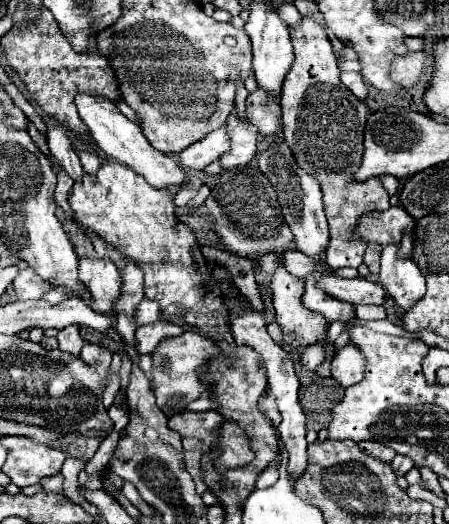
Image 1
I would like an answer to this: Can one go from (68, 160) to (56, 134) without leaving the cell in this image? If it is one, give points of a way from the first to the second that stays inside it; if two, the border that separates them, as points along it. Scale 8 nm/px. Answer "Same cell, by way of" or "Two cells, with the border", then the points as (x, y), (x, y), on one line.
Same cell, by way of (58, 148)

